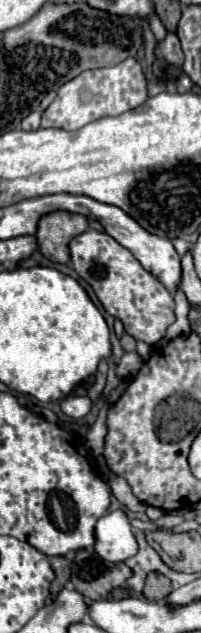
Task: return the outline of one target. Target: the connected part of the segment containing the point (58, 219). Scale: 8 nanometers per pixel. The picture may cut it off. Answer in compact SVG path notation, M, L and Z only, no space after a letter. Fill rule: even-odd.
M52 211L40 217L36 241L38 251L54 261L54 263L68 263L68 241L76 235L80 235L88 227L86 217L70 211Z

